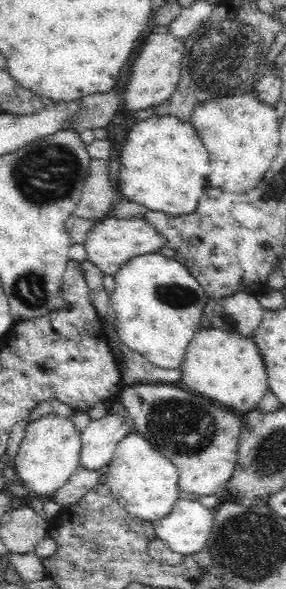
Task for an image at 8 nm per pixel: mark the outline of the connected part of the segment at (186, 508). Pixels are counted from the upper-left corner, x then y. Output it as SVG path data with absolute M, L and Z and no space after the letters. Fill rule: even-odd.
M178 498L178 501L176 501L167 516L154 520L151 524L153 525L156 537L161 539L170 551L184 557L196 555L206 545L210 537L214 523L212 511L214 509L206 509L198 501L188 501L187 499Z

